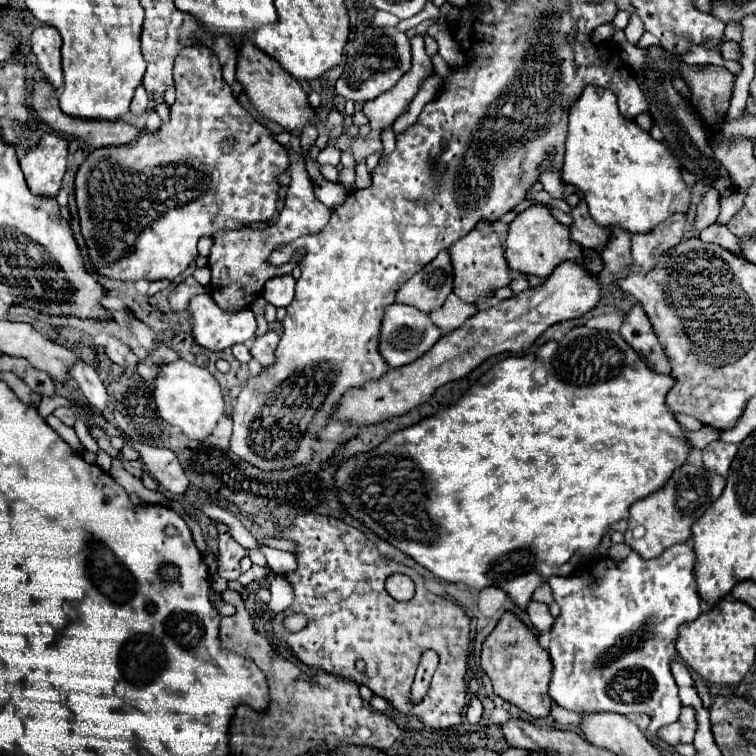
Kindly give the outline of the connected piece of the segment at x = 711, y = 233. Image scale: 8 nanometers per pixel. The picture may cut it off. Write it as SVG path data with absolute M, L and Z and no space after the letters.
M715 222L715 224L711 224L709 228L703 228L703 230L699 232L699 236L701 236L703 242L715 242L715 244L719 244L719 246L723 246L723 248L729 248L729 250L733 250L735 254L743 256L743 254L741 254L741 248L739 248L737 236L731 234L731 230L729 230L725 224L717 224L717 222Z

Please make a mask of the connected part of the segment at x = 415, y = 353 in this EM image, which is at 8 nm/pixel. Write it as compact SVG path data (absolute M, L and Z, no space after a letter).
M391 304L385 308L383 322L381 322L379 352L389 368L399 368L423 356L439 340L439 336L441 336L439 328L431 322L431 318L425 312L413 306L405 306L405 304Z

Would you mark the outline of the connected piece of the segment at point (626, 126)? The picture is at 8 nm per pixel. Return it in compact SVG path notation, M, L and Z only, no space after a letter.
M585 86L585 90L581 92L581 96L571 104L569 112L569 126L567 126L567 140L565 140L565 158L563 158L563 182L565 184L573 184L575 188L579 188L583 192L583 198L587 200L587 206L589 206L589 214L593 216L593 220L599 224L599 226L615 226L619 224L621 228L629 230L631 234L633 232L649 232L651 228L655 228L659 222L663 222L667 216L675 214L675 212L687 212L689 210L689 188L685 186L685 182L681 180L681 174L679 174L679 164L677 160L671 156L671 152L661 144L657 142L655 138L651 138L649 132L645 132L635 120L627 120L625 116L621 116L619 108L617 108L617 98L613 96L613 92L609 90L603 90L599 86Z

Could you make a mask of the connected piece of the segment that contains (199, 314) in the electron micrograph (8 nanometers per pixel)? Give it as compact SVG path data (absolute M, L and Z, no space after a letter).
M209 294L195 296L189 308L193 316L193 336L195 342L209 350L225 350L239 342L249 342L255 338L257 322L253 310L225 312L211 300Z

